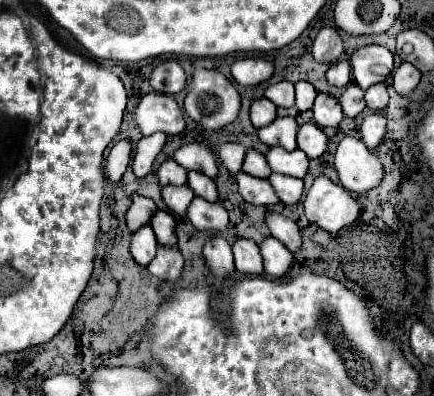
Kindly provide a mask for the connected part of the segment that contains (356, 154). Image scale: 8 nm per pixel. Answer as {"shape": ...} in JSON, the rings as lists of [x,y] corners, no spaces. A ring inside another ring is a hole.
{"shape":[[[345,137],[335,153],[335,169],[341,185],[349,193],[365,193],[377,187],[385,175],[381,161],[361,139]]]}

